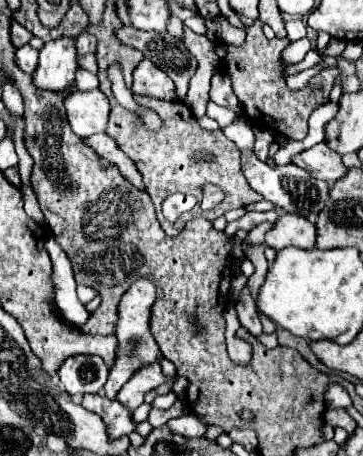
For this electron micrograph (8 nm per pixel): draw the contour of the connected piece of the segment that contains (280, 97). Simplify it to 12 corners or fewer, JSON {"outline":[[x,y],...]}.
{"outline":[[257,18],[241,46],[225,48],[243,114],[253,126],[307,136],[311,112],[329,102],[337,68],[289,90],[281,52]]}

